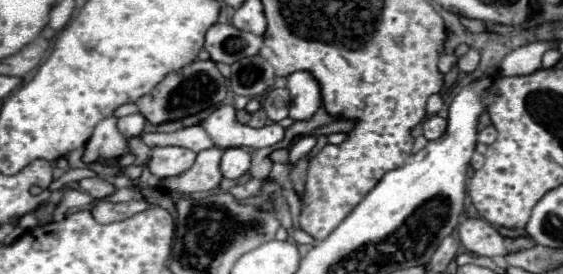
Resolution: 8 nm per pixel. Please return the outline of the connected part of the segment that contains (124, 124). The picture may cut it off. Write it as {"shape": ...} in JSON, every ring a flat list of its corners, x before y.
{"shape":[[141,114,123,116,123,118,119,118,119,122,117,122,117,128,119,128,119,132,121,132,125,138,139,136,139,134,143,132,143,126,145,126,145,118,143,118]]}

